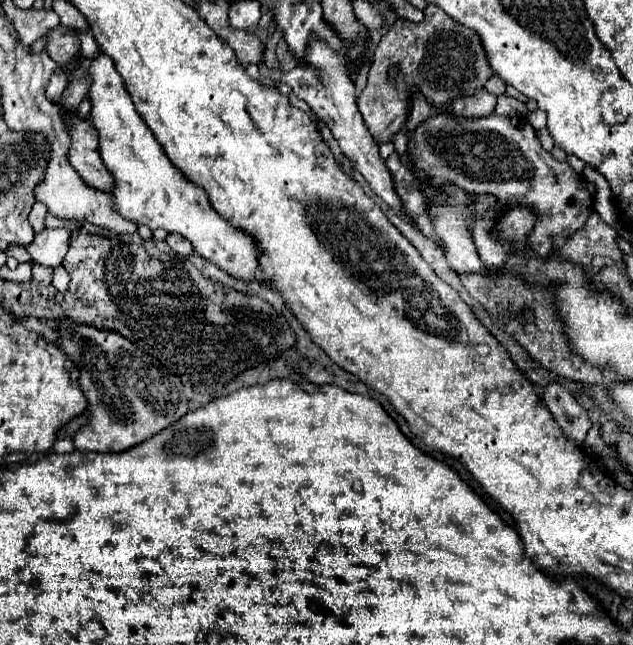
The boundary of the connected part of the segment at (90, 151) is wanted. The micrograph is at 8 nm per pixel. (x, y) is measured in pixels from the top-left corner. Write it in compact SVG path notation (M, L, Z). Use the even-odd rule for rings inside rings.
M73 115L65 119L65 129L69 129L71 135L71 147L69 147L71 167L81 175L81 179L89 187L109 191L113 181L99 157L99 137L91 121L83 121L81 117Z

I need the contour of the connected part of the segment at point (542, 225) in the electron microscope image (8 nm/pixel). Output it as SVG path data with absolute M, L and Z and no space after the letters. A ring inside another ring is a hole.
M439 115L423 123L411 139L407 139L405 131L399 131L393 137L393 143L399 155L407 153L409 149L419 171L429 175L433 183L453 183L469 193L491 193L499 201L503 201L503 205L531 205L539 219L529 239L531 249L527 257L547 257L553 251L553 237L571 237L593 213L593 195L587 189L585 177L579 175L567 161L557 161L549 151L545 151L541 147L537 131L521 117L491 115L483 119L455 119L449 115Z

